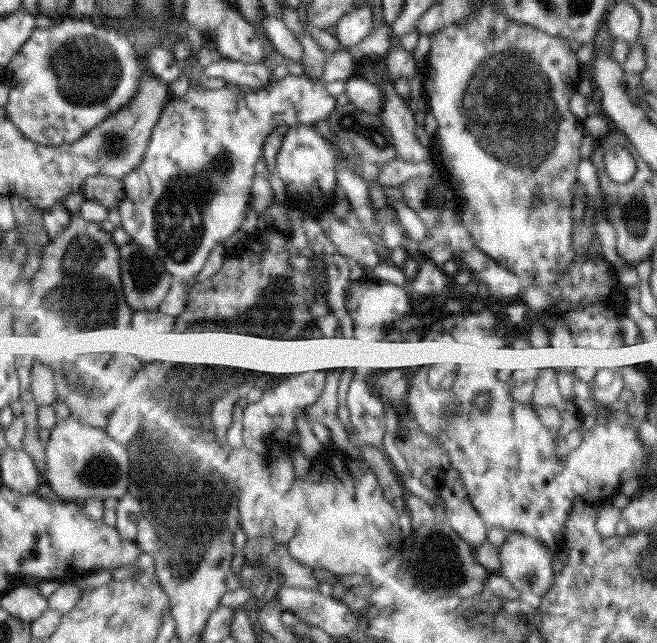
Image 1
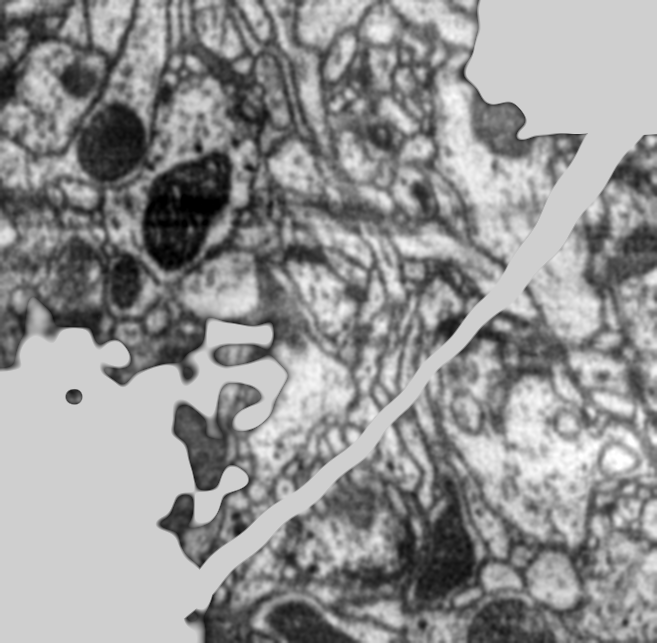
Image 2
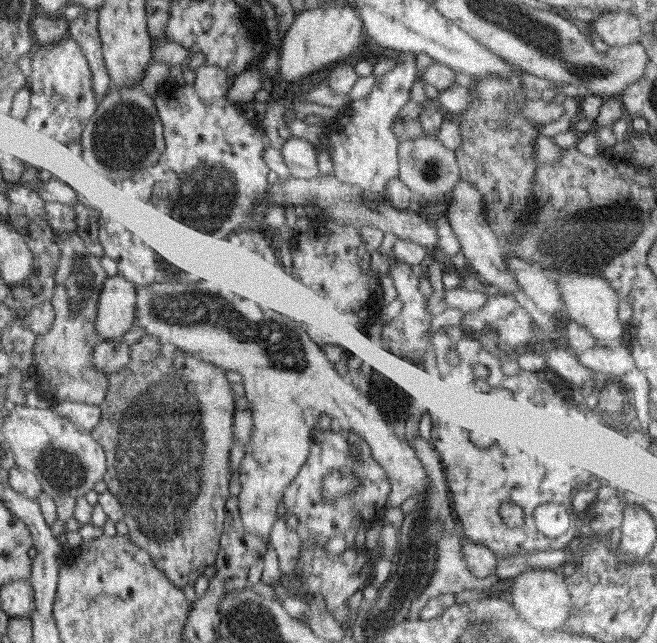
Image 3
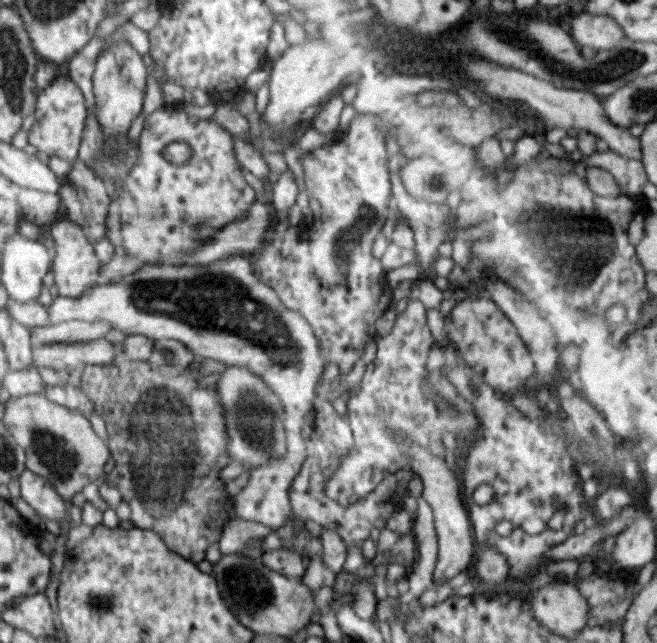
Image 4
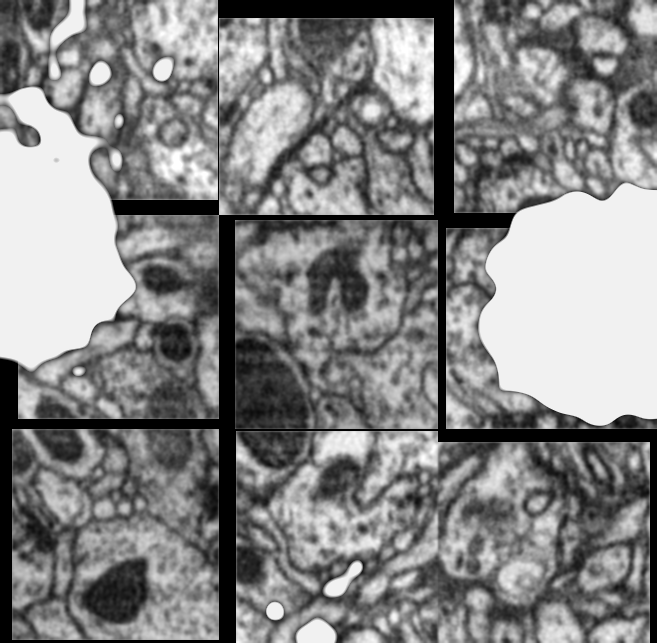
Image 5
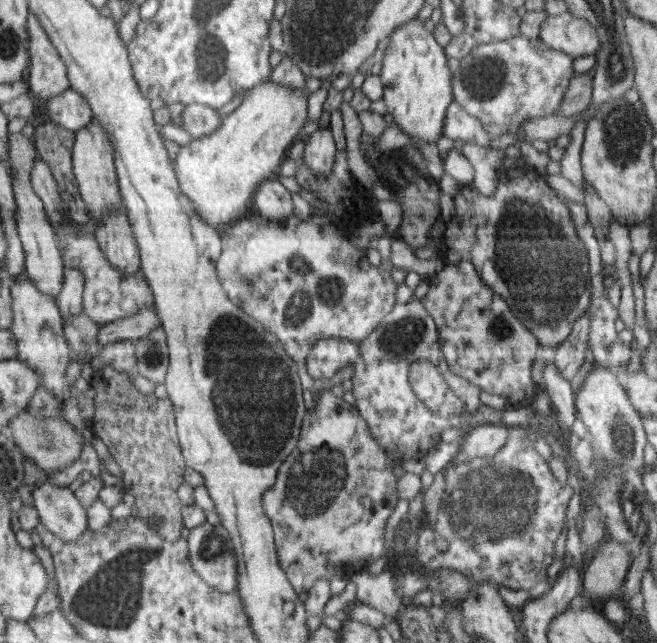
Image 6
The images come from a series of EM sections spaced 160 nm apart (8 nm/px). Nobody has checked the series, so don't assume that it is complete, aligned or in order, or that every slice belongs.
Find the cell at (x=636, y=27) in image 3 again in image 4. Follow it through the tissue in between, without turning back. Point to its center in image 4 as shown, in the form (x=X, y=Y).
(x=600, y=33)

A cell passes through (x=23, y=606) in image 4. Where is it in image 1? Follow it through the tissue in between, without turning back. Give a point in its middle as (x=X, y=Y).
(x=26, y=604)

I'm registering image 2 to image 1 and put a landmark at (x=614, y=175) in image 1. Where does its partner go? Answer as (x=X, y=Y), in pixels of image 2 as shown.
(x=635, y=208)

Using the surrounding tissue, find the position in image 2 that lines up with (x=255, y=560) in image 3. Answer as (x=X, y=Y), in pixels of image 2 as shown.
(x=276, y=547)

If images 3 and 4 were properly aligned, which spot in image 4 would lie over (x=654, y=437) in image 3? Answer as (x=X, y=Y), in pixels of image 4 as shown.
(x=649, y=461)

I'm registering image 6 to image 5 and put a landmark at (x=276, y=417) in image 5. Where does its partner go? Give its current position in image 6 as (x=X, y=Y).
(x=261, y=412)

